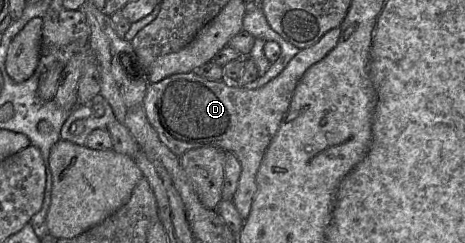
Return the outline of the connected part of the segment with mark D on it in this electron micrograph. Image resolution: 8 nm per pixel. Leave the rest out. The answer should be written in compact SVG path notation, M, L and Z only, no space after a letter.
M339 27L329 30L316 44L300 49L281 73L258 88L247 89L224 79L210 81L194 72L174 74L149 83L143 101L147 120L160 141L178 157L190 149L212 146L231 152L239 159L241 174L232 200L245 220L257 192L257 171L289 109L297 84L312 65L336 47L339 36Z

